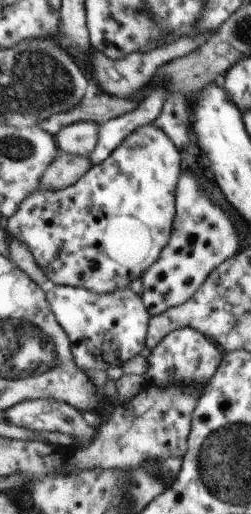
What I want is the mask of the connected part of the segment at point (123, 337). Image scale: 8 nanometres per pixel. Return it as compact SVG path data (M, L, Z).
M54 285L46 296L58 324L68 334L72 356L83 371L122 367L145 347L151 316L142 297L131 289L123 288L112 294L96 294L85 288Z

